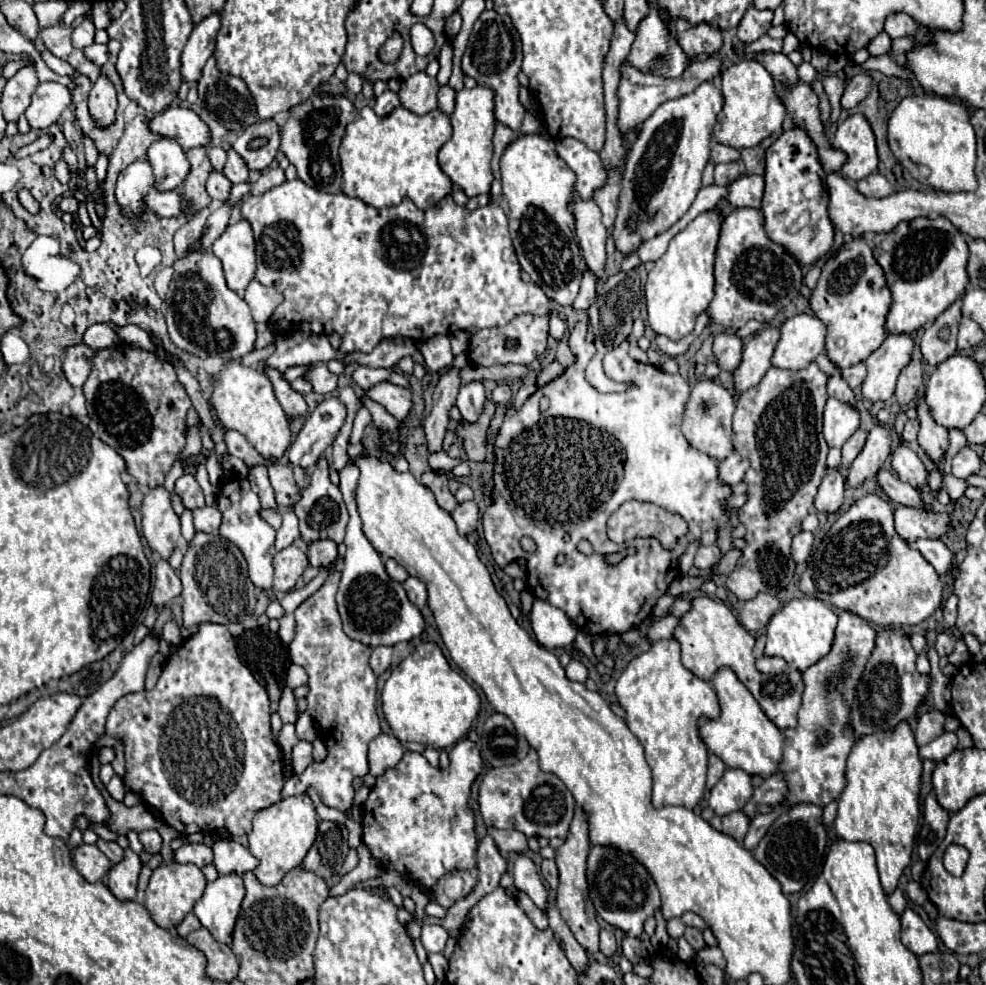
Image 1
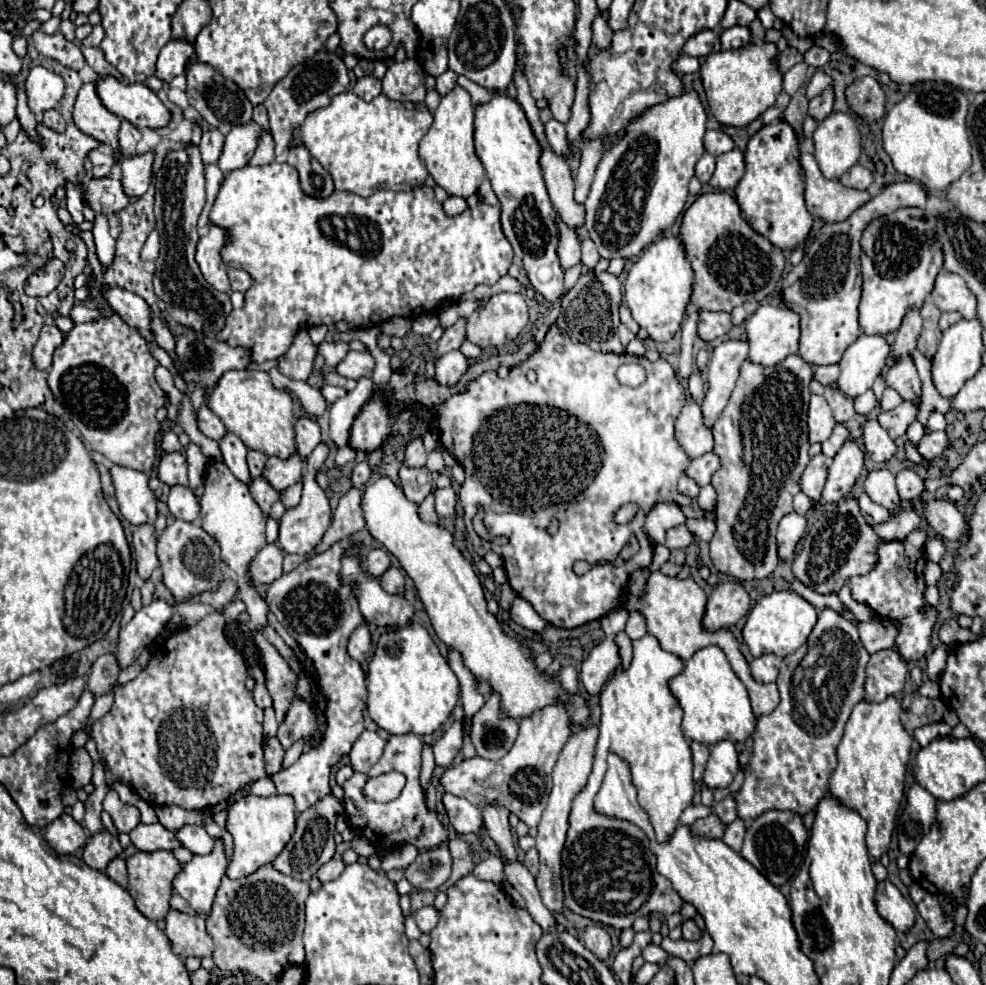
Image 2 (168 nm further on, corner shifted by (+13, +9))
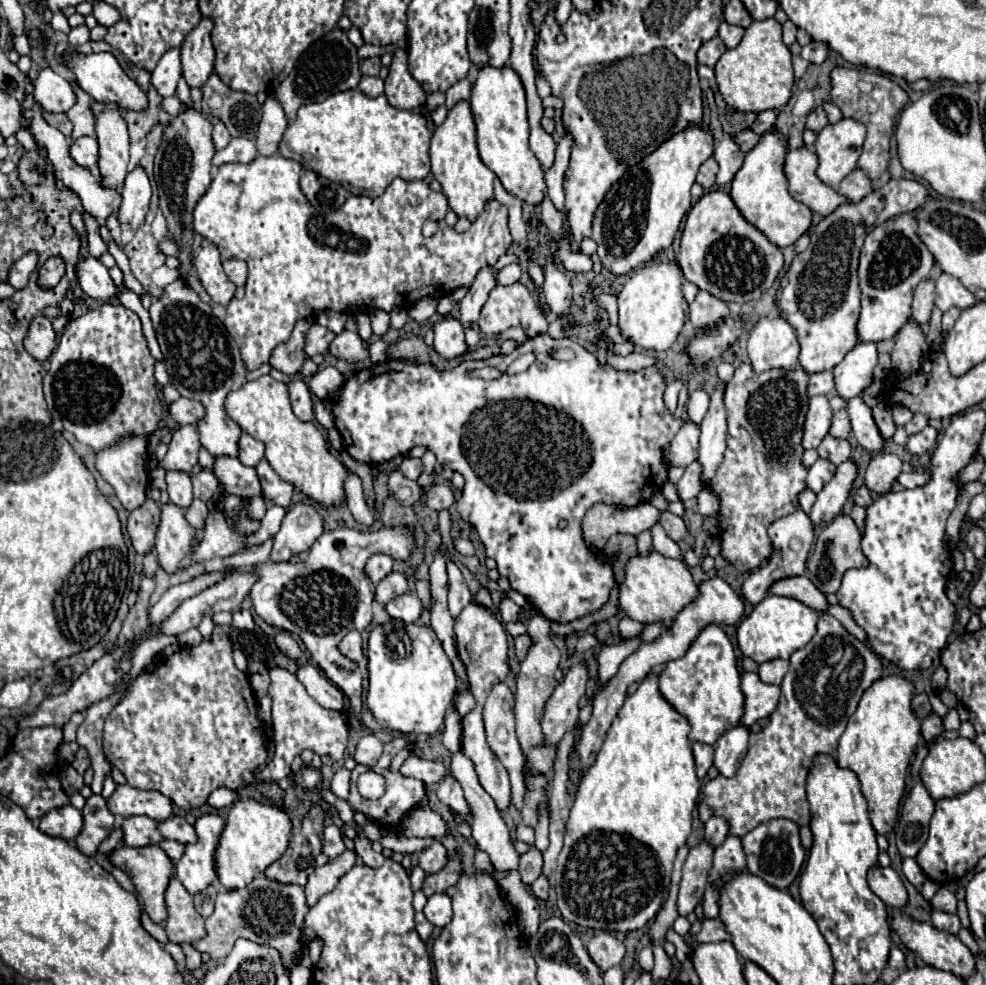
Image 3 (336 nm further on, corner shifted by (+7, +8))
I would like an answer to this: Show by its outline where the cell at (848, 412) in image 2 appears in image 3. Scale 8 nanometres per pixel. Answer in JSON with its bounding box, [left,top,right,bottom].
[828,409,852,439]

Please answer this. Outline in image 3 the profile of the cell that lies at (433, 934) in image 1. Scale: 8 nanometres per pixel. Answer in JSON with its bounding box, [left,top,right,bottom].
[424,893,452,927]

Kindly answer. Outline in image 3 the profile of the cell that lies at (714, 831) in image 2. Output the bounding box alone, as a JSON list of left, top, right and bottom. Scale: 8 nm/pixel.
[676,841,714,917]

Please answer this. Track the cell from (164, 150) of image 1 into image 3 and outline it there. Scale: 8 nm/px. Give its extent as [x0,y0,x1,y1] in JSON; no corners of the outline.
[118,167,152,231]

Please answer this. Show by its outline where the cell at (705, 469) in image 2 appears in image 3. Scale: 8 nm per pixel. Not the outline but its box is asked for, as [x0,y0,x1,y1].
[676,461,702,501]

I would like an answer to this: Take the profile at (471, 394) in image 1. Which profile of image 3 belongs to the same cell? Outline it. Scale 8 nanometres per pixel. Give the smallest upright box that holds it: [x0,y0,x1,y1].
[434,317,468,359]

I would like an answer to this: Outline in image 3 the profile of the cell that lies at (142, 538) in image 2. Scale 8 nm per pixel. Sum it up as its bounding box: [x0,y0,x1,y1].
[126,499,160,555]

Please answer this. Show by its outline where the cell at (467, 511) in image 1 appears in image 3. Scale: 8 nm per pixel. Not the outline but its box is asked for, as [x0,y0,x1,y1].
[426,483,454,511]

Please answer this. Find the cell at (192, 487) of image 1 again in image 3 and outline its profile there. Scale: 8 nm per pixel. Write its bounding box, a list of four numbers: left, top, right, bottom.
[162,425,200,473]

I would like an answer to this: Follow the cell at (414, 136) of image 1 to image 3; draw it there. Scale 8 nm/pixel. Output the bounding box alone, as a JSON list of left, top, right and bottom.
[280,89,434,197]

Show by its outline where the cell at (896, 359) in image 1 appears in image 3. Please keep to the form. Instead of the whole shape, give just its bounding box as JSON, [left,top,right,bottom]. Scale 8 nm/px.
[834,343,878,401]

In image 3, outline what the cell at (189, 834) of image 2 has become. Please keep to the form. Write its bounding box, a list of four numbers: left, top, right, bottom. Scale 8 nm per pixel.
[158,815,196,843]

